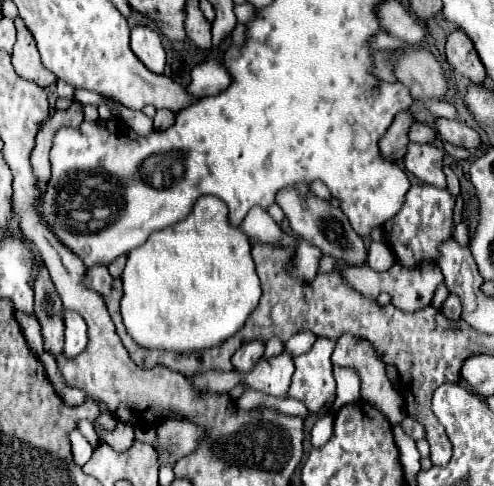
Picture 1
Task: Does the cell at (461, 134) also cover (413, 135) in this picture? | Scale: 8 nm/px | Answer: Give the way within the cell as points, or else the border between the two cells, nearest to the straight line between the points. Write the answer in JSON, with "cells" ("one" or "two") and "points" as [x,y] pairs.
{"cells":"two","points":[[432,125],[435,128],[435,131],[437,132],[438,138]]}

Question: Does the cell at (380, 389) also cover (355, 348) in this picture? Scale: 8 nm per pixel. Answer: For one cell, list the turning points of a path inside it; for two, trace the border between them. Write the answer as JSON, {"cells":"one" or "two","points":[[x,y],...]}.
{"cells":"one","points":[[372,367]]}

